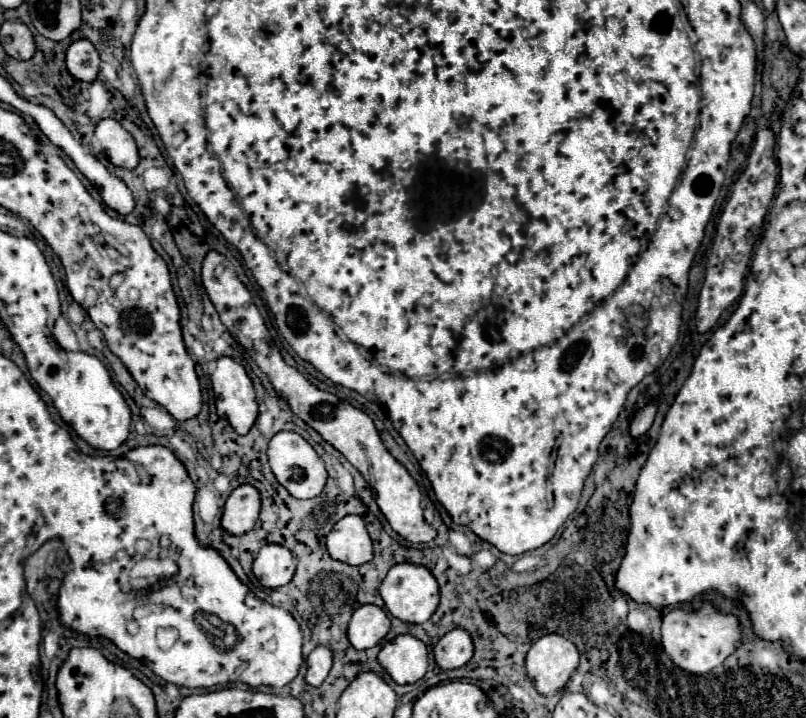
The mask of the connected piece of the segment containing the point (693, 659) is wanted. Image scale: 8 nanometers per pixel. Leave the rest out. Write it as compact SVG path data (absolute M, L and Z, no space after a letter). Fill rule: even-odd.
M710 603L696 613L686 611L670 611L664 615L662 621L662 649L670 657L674 665L688 673L706 675L714 667L718 667L730 653L734 653L734 645L740 639L740 625L738 619L732 615L718 613Z

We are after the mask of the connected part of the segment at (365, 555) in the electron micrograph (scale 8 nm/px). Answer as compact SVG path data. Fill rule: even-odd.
M360 515L342 517L326 537L326 549L332 559L348 565L372 561L372 541Z

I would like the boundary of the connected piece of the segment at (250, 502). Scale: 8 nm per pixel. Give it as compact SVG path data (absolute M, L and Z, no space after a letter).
M240 485L226 499L222 527L230 535L244 535L254 527L258 511L260 511L260 493L252 485Z

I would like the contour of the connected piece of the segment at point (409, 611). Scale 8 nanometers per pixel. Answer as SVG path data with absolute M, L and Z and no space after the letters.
M410 563L394 565L386 579L380 585L380 595L384 599L386 609L392 613L392 617L404 621L404 623L424 623L432 617L432 613L438 607L438 583L432 577L432 573L426 567L416 567Z

